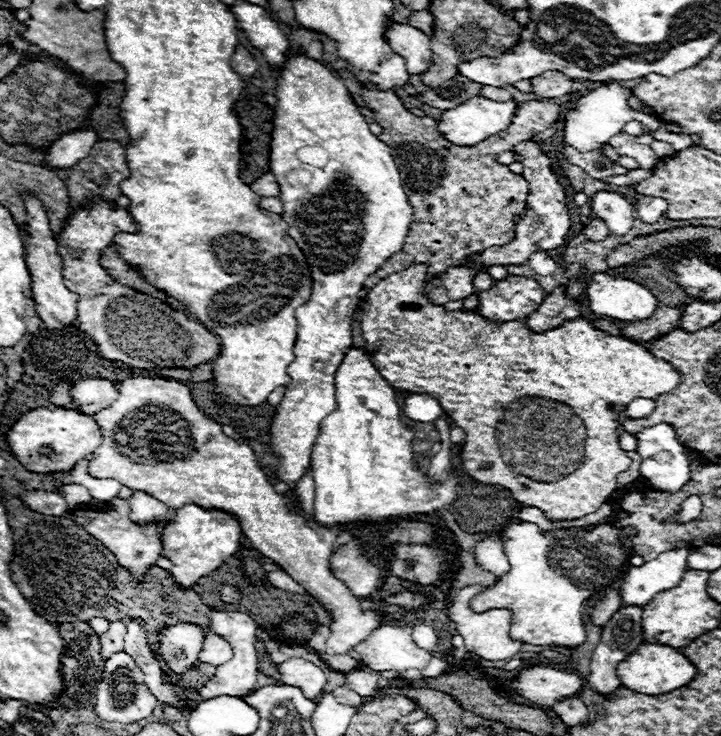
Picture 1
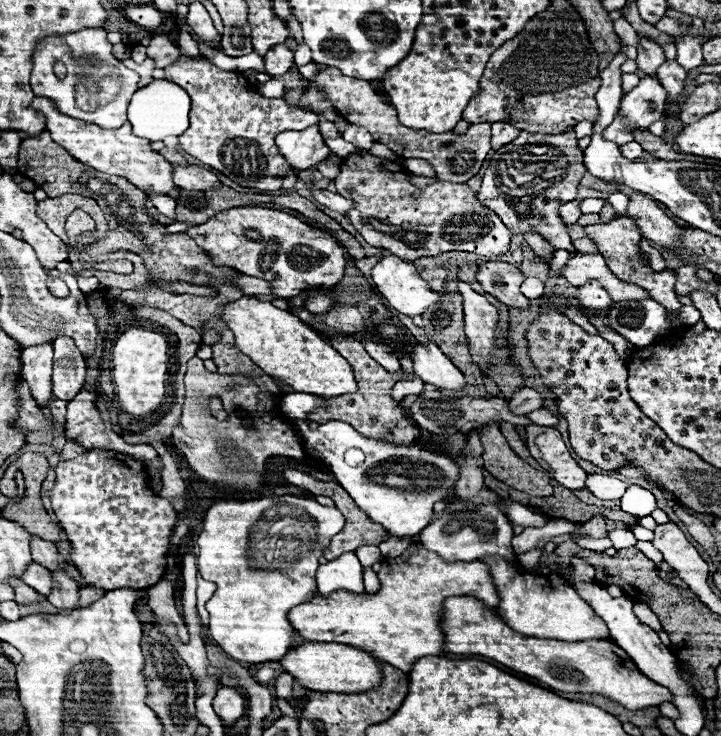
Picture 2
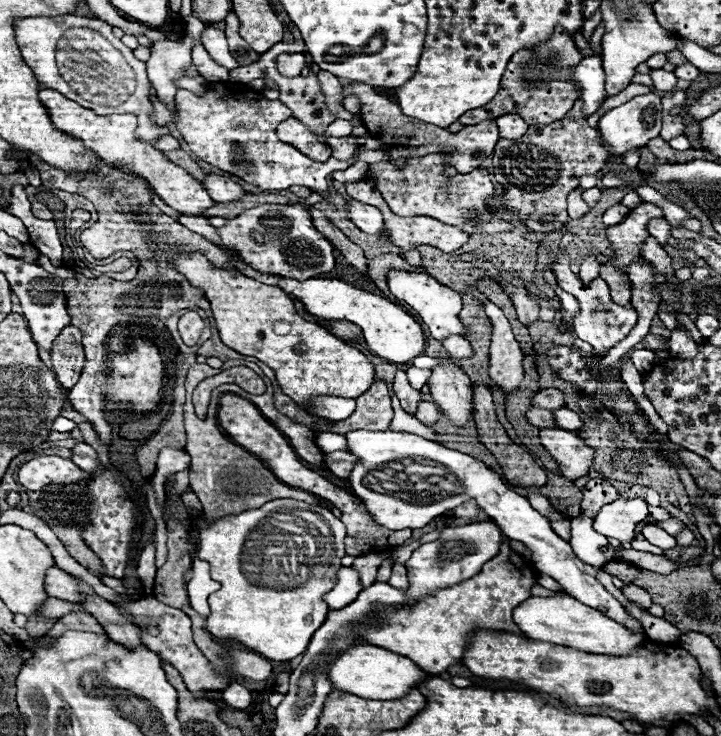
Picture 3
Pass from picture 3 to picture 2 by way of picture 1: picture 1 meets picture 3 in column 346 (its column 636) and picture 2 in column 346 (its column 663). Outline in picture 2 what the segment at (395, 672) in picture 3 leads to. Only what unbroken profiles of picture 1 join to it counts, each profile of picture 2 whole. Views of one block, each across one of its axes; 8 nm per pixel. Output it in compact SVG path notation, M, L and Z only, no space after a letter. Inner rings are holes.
M306 642L292 648L280 664L290 672L300 686L316 692L336 692L336 694L362 694L374 690L382 684L382 664L378 658L366 650L352 648L334 642Z

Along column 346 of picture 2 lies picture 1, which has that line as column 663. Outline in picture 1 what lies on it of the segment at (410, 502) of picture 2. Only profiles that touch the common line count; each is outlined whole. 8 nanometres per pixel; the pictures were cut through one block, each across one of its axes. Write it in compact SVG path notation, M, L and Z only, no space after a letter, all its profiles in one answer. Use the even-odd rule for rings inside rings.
M656 424L650 428L644 428L634 434L638 448L636 452L642 456L640 466L640 482L646 484L650 490L658 492L678 492L688 480L690 480L690 460L686 454L686 448L676 440L674 428L668 424Z

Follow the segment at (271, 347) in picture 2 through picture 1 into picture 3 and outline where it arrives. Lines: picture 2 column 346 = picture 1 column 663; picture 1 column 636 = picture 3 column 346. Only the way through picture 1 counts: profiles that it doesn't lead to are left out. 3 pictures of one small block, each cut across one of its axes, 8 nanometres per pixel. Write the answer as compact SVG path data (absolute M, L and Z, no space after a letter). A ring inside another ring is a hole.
M180 254L172 258L172 264L192 286L208 296L222 342L244 356L266 362L274 370L284 394L296 404L306 404L312 396L358 398L374 382L374 364L360 350L332 336L322 326L300 318L290 296L278 286L266 286L238 270L218 270L202 254ZM276 320L288 320L292 330L285 335L277 334L273 329Z

